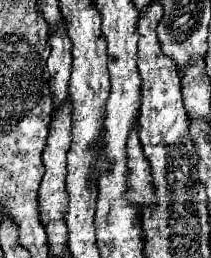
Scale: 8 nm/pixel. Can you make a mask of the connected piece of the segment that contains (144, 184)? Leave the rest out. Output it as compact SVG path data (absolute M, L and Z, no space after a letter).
M135 127L135 131L131 131L131 139L127 139L127 159L131 163L131 191L127 191L127 199L131 199L135 205L145 205L155 203L155 193L137 131L139 127Z

